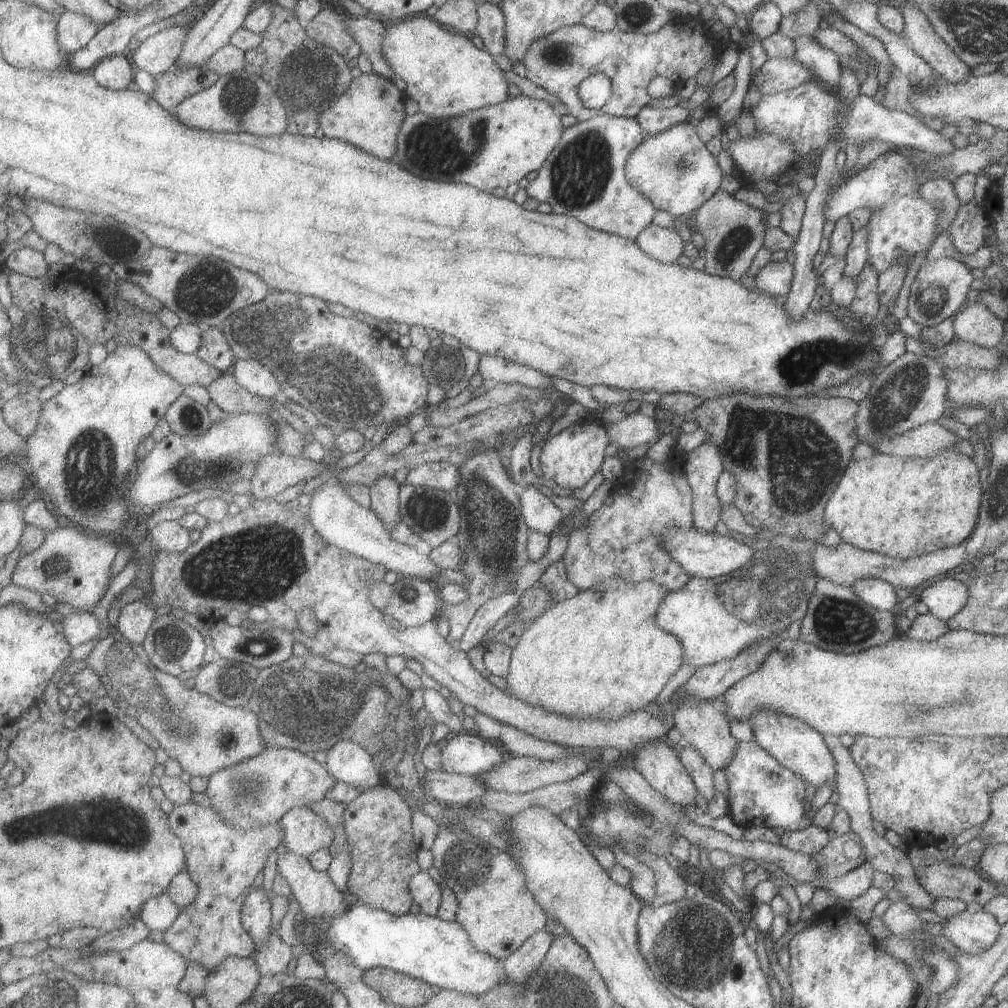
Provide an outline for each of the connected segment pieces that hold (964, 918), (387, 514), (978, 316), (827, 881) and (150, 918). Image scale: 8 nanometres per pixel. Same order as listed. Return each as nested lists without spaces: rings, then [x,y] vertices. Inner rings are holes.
[[[965,910],[946,919],[942,923],[943,935],[959,951],[978,954],[998,940],[1001,926],[989,912],[982,910],[970,913]]]
[[[382,478],[372,487],[373,509],[384,520],[387,528],[394,530],[396,524],[402,524],[401,492],[403,486],[396,482],[395,478]]]
[[[972,302],[954,318],[954,332],[959,340],[996,348],[1002,343],[1004,322],[984,303]]]
[[[866,861],[864,864],[850,870],[844,876],[837,876],[836,878],[816,878],[821,883],[816,884],[816,888],[826,888],[836,892],[838,897],[844,900],[854,900],[859,898],[872,887],[872,876],[874,872],[873,866]]]
[[[166,893],[146,902],[143,918],[150,926],[150,930],[158,930],[165,934],[169,928],[174,926],[182,910],[183,908],[171,895]]]

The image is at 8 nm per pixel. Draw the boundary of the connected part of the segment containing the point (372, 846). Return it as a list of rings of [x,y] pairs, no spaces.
[[[380,784],[352,801],[345,816],[354,856],[350,891],[360,901],[398,916],[410,914],[415,901],[413,878],[422,871],[418,860],[421,847],[414,840],[412,826],[415,808],[410,807],[406,798],[398,789]]]

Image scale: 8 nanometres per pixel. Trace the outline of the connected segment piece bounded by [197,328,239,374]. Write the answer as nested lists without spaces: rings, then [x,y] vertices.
[[[219,328],[206,331],[205,345],[202,346],[202,350],[198,350],[197,355],[206,359],[212,366],[217,366],[224,374],[231,373],[239,360],[228,336]]]

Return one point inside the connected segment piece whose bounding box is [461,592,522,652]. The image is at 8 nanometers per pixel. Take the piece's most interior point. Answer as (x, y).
(490, 618)

